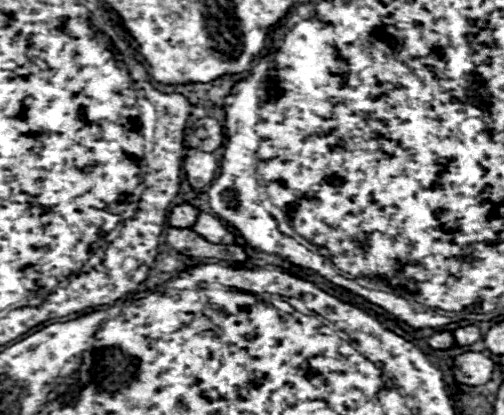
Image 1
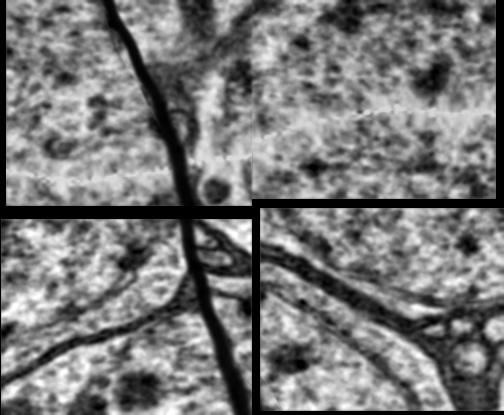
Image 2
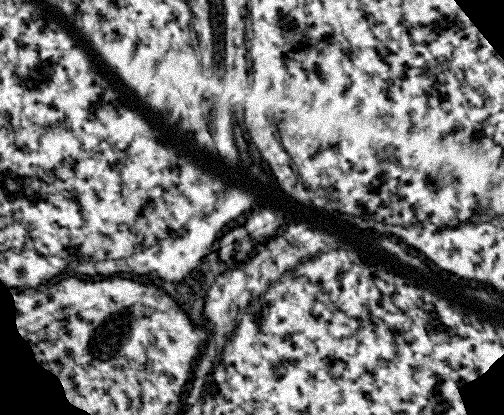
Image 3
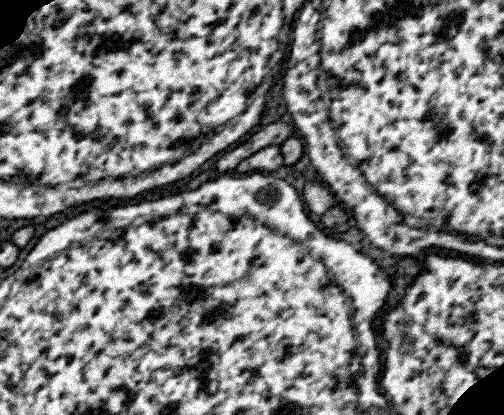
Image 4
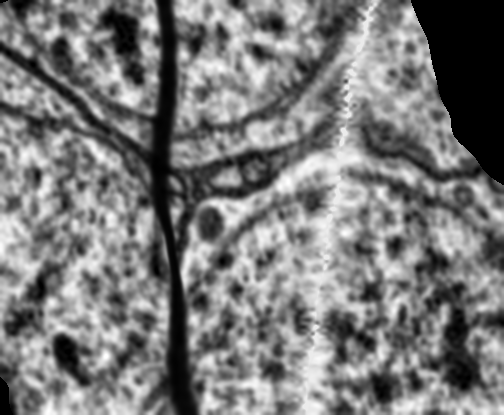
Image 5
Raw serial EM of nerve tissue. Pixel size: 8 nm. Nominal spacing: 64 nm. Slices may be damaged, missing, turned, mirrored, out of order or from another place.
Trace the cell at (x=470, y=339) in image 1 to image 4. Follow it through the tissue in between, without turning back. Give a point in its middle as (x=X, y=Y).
(x=5, y=254)

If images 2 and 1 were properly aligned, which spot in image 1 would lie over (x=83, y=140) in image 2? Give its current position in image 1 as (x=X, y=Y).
(x=69, y=133)

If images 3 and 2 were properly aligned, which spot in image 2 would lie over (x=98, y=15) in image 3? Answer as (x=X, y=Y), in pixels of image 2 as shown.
(x=469, y=222)

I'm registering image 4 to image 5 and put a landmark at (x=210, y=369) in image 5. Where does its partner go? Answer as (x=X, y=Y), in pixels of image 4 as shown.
(x=138, y=264)

